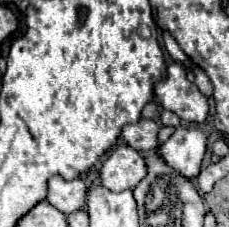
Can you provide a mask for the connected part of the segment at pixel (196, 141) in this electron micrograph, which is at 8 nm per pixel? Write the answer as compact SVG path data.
M178 127L174 135L160 147L164 161L188 179L200 173L206 153L206 135L198 127Z

